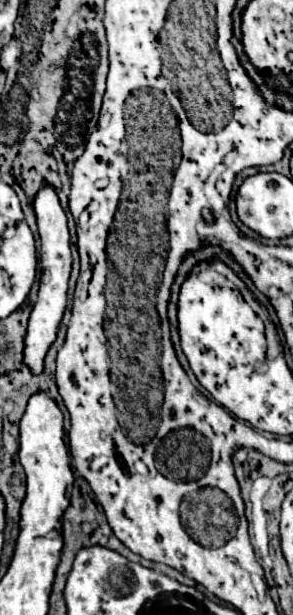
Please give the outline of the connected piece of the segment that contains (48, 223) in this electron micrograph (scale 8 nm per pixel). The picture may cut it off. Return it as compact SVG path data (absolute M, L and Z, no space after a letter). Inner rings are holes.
M44 185L38 189L34 199L34 211L38 221L38 233L40 233L40 261L42 261L42 277L40 277L40 293L38 301L34 303L34 309L30 313L28 321L28 333L26 333L26 347L24 347L24 363L30 367L32 373L40 373L44 369L44 355L48 347L56 339L58 325L64 315L66 307L66 293L68 293L68 277L72 269L72 251L70 251L70 231L68 231L68 217L60 205L58 193L54 185Z

